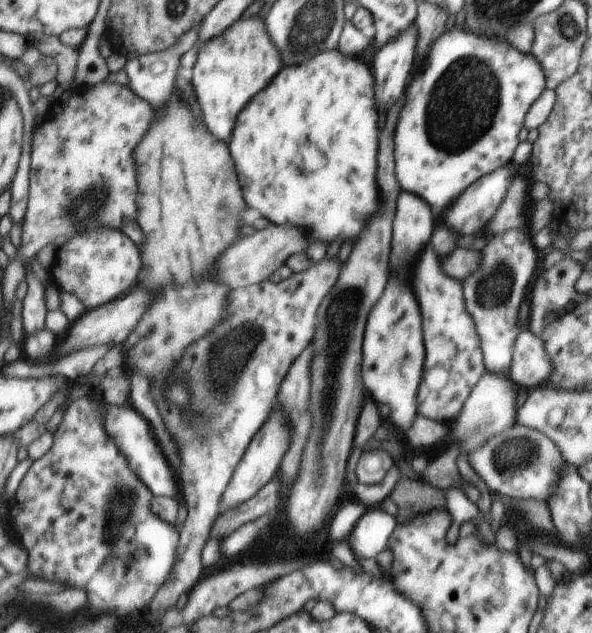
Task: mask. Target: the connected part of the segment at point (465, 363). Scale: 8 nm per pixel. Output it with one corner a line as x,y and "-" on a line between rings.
427,246
413,268
411,284
423,314
423,334
427,344
425,374
419,386
417,402
419,412
427,418
435,418
442,424
456,420
471,396
477,382
487,374
481,340
475,330
475,322
465,308
463,284
441,272
441,264
433,246

